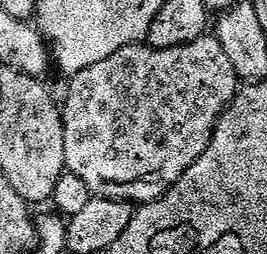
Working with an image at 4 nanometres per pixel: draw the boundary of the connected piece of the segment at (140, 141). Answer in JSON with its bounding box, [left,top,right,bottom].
[61,34,240,206]

